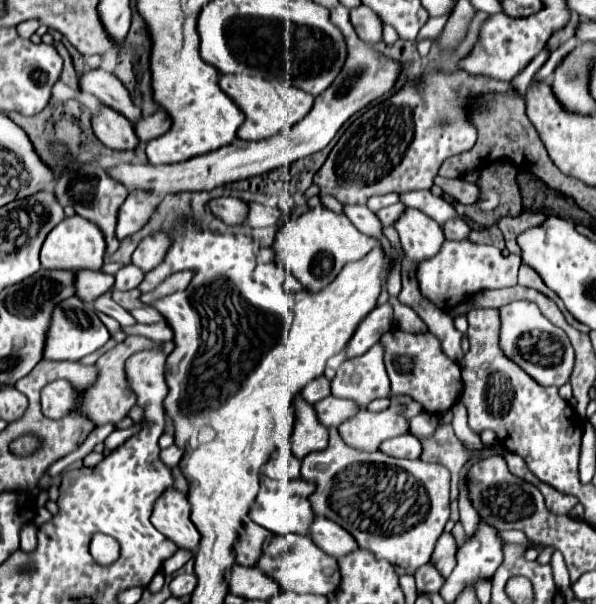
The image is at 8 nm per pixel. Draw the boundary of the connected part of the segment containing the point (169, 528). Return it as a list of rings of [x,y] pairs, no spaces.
[[[169,488],[157,498],[151,514],[151,524],[169,540],[173,540],[179,548],[195,552],[201,536],[199,530],[193,526],[189,514],[191,506],[187,494],[179,492],[177,488]]]

